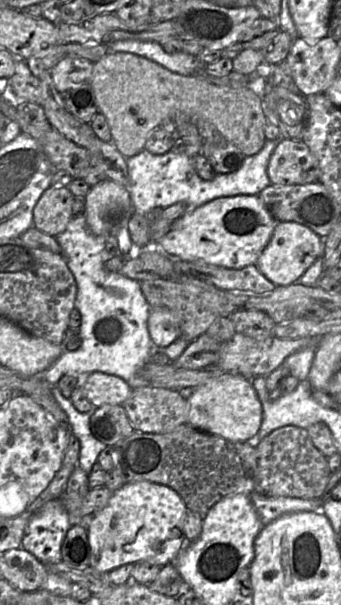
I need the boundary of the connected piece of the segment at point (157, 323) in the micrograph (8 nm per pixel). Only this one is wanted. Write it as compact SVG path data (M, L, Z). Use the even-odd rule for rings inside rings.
M166 308L151 309L147 324L151 340L158 347L169 346L180 338L179 318Z

